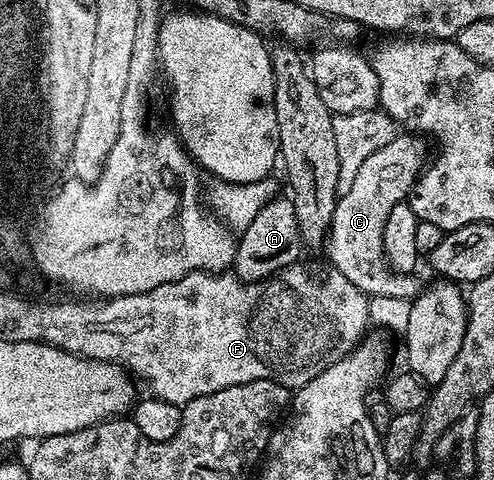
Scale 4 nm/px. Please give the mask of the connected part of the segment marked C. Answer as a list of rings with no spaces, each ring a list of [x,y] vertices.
[[[398,134],[391,142],[387,142],[387,146],[375,150],[375,154],[371,154],[371,158],[367,158],[367,162],[363,162],[363,166],[359,166],[359,171],[355,174],[355,182],[351,182],[351,190],[338,195],[337,205],[331,218],[327,247],[329,246],[329,260],[333,263],[332,267],[339,274],[343,274],[343,278],[347,278],[347,282],[359,286],[359,290],[368,297],[403,298],[411,302],[423,287],[422,281],[416,280],[416,275],[408,272],[394,272],[392,268],[388,267],[383,250],[383,226],[387,226],[387,214],[391,214],[392,208],[402,203],[413,191],[413,184],[425,171],[427,161],[431,156],[431,148],[429,152],[424,138],[421,137],[424,135],[413,135],[417,136]]]

